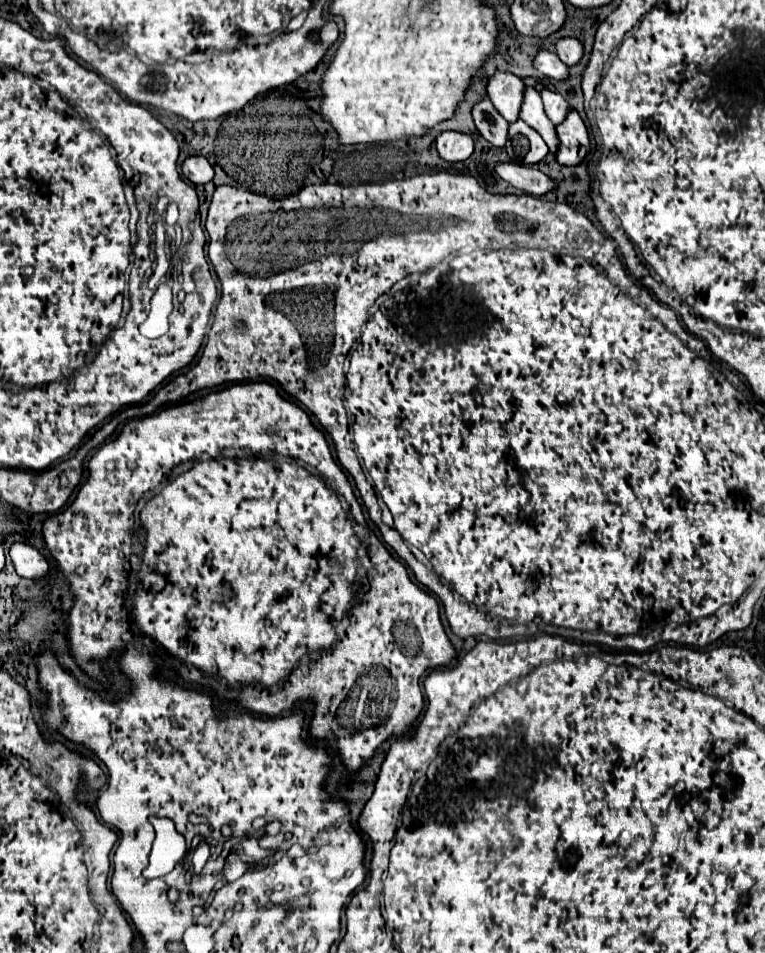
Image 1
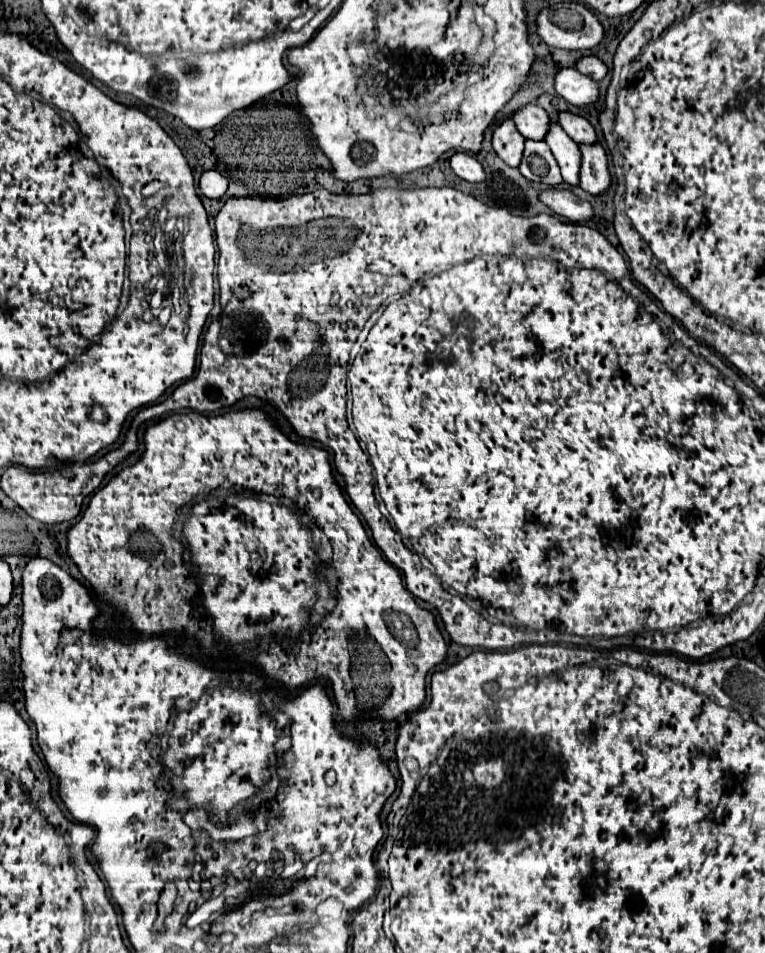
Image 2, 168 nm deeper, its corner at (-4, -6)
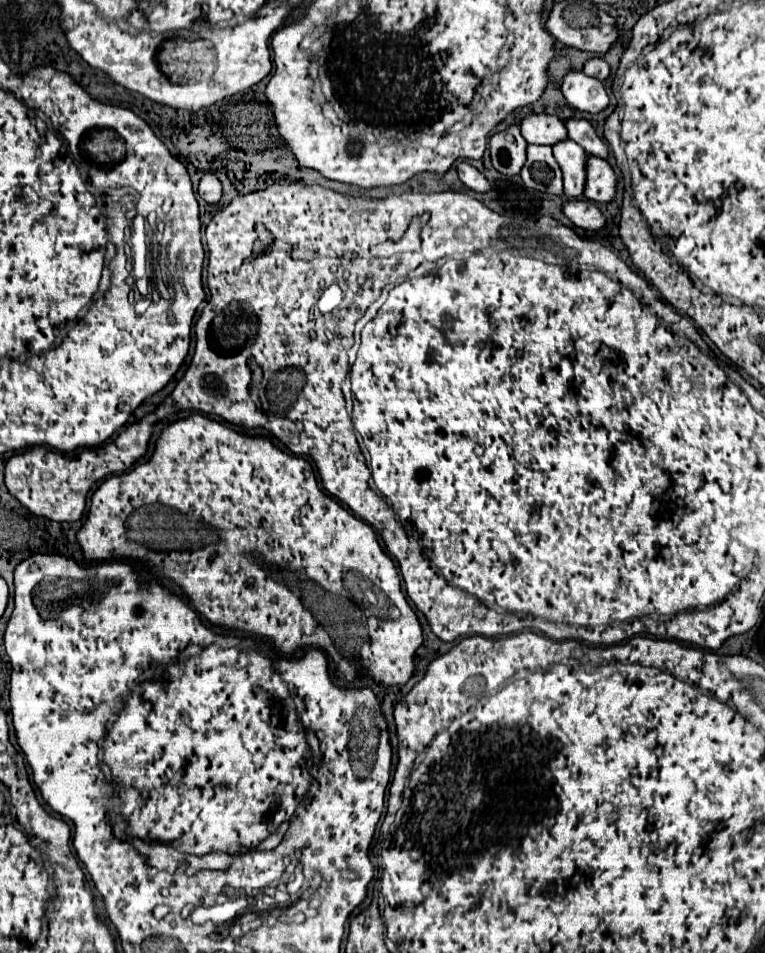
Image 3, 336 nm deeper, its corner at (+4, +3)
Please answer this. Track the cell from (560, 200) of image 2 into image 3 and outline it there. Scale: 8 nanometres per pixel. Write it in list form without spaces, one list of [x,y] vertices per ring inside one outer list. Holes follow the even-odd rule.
[[[577,199],[577,201],[565,201],[563,203],[563,215],[571,219],[575,227],[597,231],[605,225],[605,217],[601,211],[589,201],[589,199]]]

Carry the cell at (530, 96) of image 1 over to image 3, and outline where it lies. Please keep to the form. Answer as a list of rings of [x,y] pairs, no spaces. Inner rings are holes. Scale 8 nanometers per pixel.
[[[559,141],[553,145],[553,157],[563,171],[565,193],[569,199],[579,199],[585,187],[585,151],[575,141]]]

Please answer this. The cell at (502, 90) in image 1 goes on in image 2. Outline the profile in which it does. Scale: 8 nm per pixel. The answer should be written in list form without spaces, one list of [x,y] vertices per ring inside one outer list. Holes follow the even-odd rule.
[[[527,104],[523,110],[515,112],[513,122],[515,122],[517,130],[525,138],[529,138],[529,140],[545,140],[545,136],[549,132],[551,118],[549,118],[549,114],[541,106]]]

